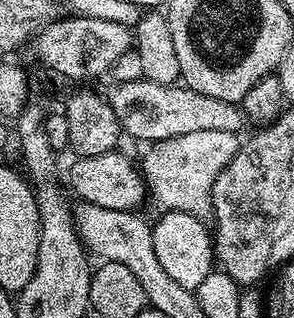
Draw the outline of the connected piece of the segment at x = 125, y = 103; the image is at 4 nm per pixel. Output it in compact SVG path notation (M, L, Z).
M142 78L111 85L111 88L105 91L105 98L109 101L113 113L117 113L120 128L138 141L147 139L148 144L203 129L243 133L249 126L247 114L240 104L217 101L217 97L205 97L205 93L197 93L185 85L166 85Z

